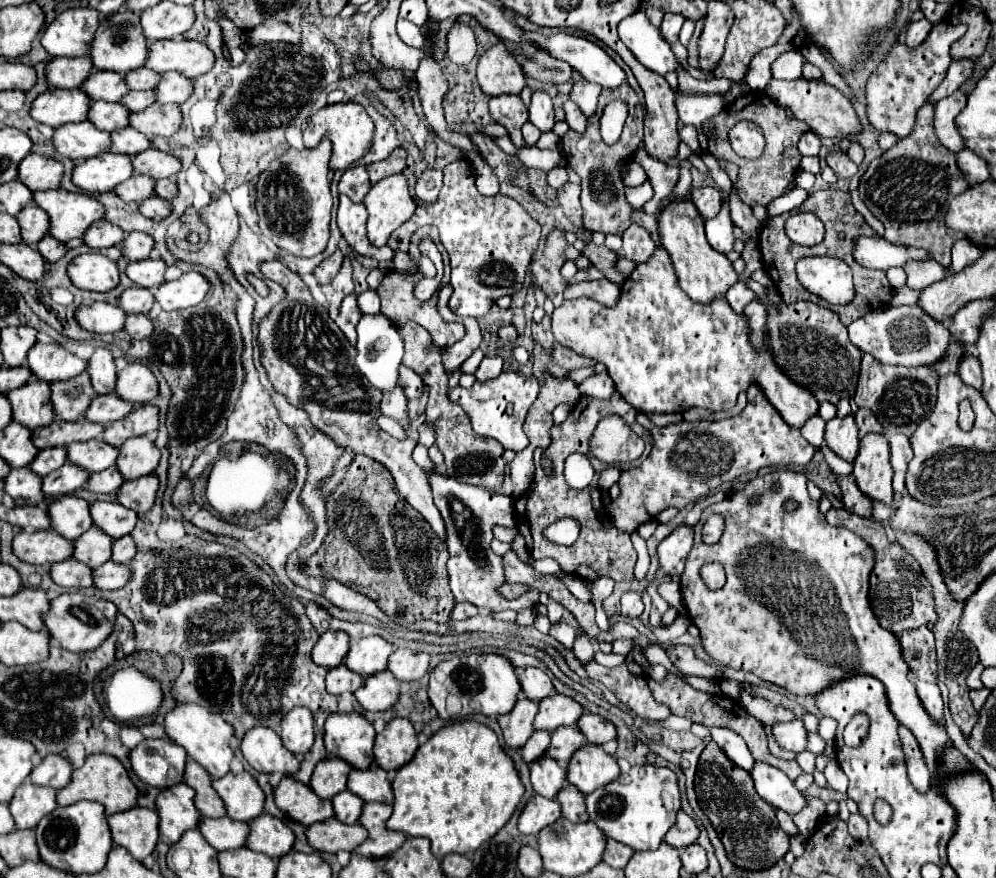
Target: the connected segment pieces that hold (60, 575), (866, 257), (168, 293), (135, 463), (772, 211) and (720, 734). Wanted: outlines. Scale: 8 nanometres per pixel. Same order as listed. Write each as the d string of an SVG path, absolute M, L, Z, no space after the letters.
M66 559L54 563L50 569L50 577L60 587L92 587L92 569L82 565L76 559Z
M860 235L854 241L854 251L852 251L856 263L860 263L866 269L890 269L890 267L900 267L908 259L924 261L932 256L923 249L914 247L900 247L894 243L888 243L884 237L868 237Z
M184 273L176 281L162 283L154 289L154 299L164 311L178 311L198 305L210 291L208 281L200 273Z
M132 437L118 447L116 469L124 479L138 479L156 469L160 461L158 447L148 437Z
M796 186L786 195L774 199L766 206L768 218L772 218L799 207L807 197L808 192Z
M714 727L710 729L712 731L712 739L718 743L718 747L724 751L724 755L734 763L738 765L740 769L752 773L752 765L754 765L754 759L748 751L748 747L744 745L744 739L738 735L738 733L732 733L730 729L722 729L722 727Z

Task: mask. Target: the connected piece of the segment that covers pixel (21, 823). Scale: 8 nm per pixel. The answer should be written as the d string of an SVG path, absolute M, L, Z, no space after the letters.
M24 781L16 789L16 795L10 803L10 813L16 829L34 829L38 821L56 807L56 789Z

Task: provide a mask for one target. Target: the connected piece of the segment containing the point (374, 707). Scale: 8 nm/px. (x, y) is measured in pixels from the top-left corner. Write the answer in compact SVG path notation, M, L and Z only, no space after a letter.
M390 671L376 673L360 685L360 689L354 693L356 701L366 709L366 711L388 711L392 705L398 701L400 695L400 681L392 677Z

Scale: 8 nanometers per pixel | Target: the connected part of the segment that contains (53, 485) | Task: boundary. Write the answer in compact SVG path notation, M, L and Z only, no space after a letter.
M66 463L60 469L52 471L50 475L42 477L42 489L46 495L60 497L60 495L68 495L68 493L76 491L86 481L88 481L88 473L84 469L80 469L72 463Z

